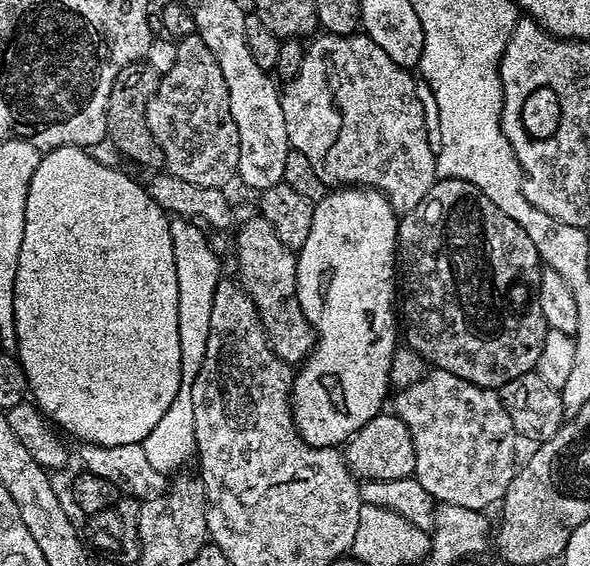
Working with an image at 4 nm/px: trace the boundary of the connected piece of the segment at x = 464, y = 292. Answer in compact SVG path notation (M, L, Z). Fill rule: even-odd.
M436 178L429 193L421 197L417 209L402 212L399 219L397 271L401 276L401 323L407 326L405 343L432 368L453 373L478 387L498 389L513 381L513 377L521 377L535 369L549 328L546 321L535 325L523 323L523 319L541 313L537 306L487 307L489 295L483 261L493 261L495 271L501 267L505 281L507 275L523 277L525 281L539 281L541 260L537 245L529 241L529 233L525 233L513 217L505 217L493 201L485 201L485 193L481 193L477 185L469 185L464 179ZM479 221L485 221L485 235L477 227Z

